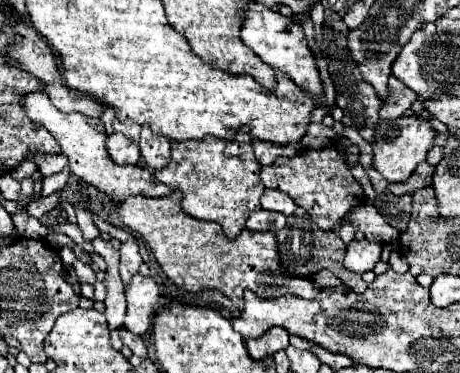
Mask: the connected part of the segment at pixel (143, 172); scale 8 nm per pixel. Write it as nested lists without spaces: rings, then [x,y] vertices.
[[[37,92],[37,94],[27,94],[23,98],[23,108],[27,112],[27,116],[31,116],[37,124],[45,126],[53,138],[61,144],[63,154],[69,158],[69,168],[75,176],[79,176],[83,182],[95,186],[97,190],[109,194],[109,196],[117,196],[119,202],[127,200],[129,196],[147,196],[147,198],[163,198],[163,196],[171,196],[173,190],[165,184],[161,184],[149,168],[141,168],[141,166],[119,166],[111,160],[111,156],[107,154],[107,132],[105,126],[99,118],[89,118],[83,114],[63,114],[59,112],[51,100],[47,98],[45,92]]]

